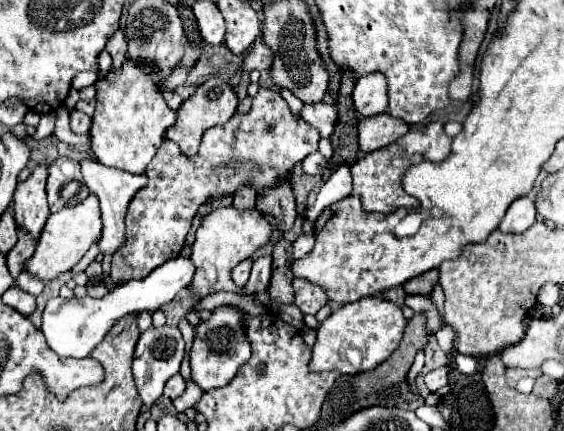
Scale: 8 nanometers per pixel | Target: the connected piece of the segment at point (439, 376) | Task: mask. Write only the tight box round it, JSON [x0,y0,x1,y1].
[424,367,448,393]

